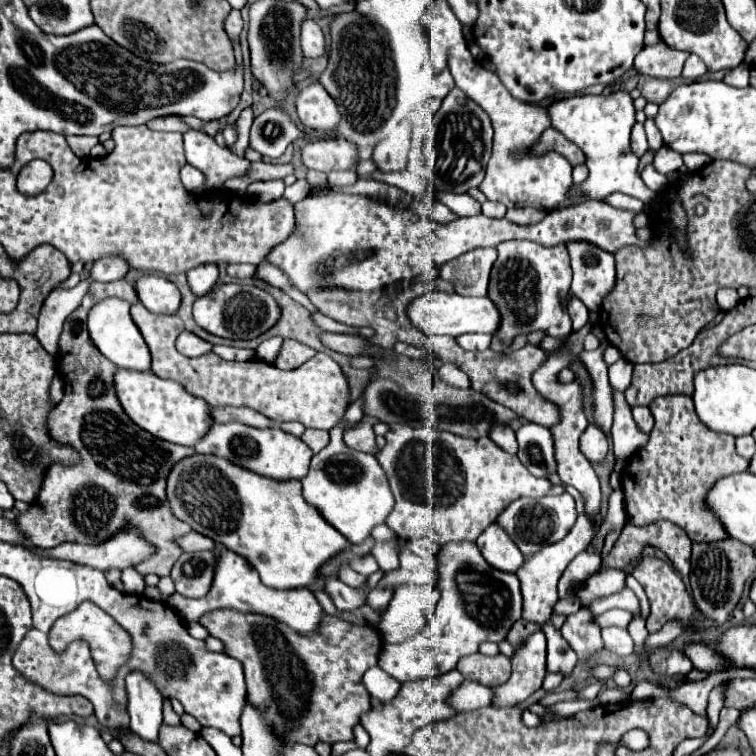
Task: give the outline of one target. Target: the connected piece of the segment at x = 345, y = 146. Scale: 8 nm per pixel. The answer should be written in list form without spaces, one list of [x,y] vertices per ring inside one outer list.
[[[345,139],[309,143],[301,149],[301,163],[307,169],[325,171],[325,173],[337,169],[355,169],[357,147]]]

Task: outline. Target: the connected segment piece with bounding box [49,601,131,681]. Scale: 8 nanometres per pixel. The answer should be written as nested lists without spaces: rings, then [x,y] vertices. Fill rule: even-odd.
[[[83,601],[75,611],[63,615],[61,619],[55,621],[51,633],[49,633],[49,645],[53,647],[53,651],[57,653],[63,653],[67,649],[67,645],[75,639],[83,639],[91,645],[91,655],[93,655],[93,661],[101,673],[101,677],[105,681],[113,679],[115,671],[129,659],[129,653],[131,653],[131,637],[125,629],[121,629],[115,619],[111,615],[107,615],[103,609],[99,609],[95,603],[91,601]]]

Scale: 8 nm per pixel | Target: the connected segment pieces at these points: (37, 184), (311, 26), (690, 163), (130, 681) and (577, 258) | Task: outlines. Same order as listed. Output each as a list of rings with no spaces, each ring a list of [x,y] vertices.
[[[35,159],[31,163],[27,163],[17,176],[17,189],[23,195],[37,195],[41,193],[49,181],[53,179],[53,171],[51,165],[47,165],[41,159]]]
[[[305,19],[301,27],[301,49],[305,57],[319,59],[325,55],[325,37],[313,19]]]
[[[685,153],[685,155],[683,155],[683,163],[685,163],[685,167],[691,169],[691,171],[701,169],[701,167],[707,165],[709,161],[711,161],[711,157],[709,157],[709,155],[703,155],[703,153]]]
[[[133,671],[125,677],[127,689],[127,709],[131,717],[131,731],[145,741],[157,741],[159,727],[163,723],[161,715],[161,693],[141,671]]]
[[[567,245],[573,267],[571,293],[585,303],[589,311],[599,311],[607,293],[615,287],[615,259],[611,253],[589,245]]]

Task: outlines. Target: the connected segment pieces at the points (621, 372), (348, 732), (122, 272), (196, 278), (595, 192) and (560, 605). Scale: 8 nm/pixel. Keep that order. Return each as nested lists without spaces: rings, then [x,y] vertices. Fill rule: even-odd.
[[[619,359],[615,361],[613,365],[609,365],[609,381],[611,381],[611,387],[619,389],[619,391],[625,391],[631,383],[631,373],[633,373],[633,363],[627,361],[627,359]]]
[[[233,609],[205,613],[199,619],[199,625],[203,625],[211,637],[223,641],[227,655],[243,663],[247,679],[247,701],[251,701],[251,705],[259,705],[259,709],[267,713],[267,721],[275,725],[275,733],[279,733],[279,737],[287,737],[287,741],[305,743],[309,747],[315,747],[319,741],[353,741],[353,727],[359,723],[359,717],[371,707],[369,693],[363,687],[361,677],[369,667],[377,665],[379,659],[381,635],[375,627],[359,627],[335,615],[323,613],[323,625],[319,625],[315,633],[301,637],[281,621],[253,613],[239,613]]]
[[[101,257],[95,261],[91,275],[97,281],[113,281],[113,279],[123,279],[129,273],[129,263],[121,257]]]
[[[197,265],[195,269],[189,269],[187,271],[187,279],[189,279],[189,285],[193,289],[193,293],[197,297],[205,295],[207,291],[211,291],[211,287],[217,283],[219,279],[219,271],[217,271],[217,265]]]
[[[613,91],[609,95],[585,95],[585,97],[565,97],[547,105],[547,113],[551,117],[551,127],[563,133],[569,141],[583,149],[587,157],[589,177],[573,185],[569,197],[587,197],[591,201],[603,201],[607,195],[619,191],[631,197],[641,199],[643,203],[653,201],[653,197],[643,195],[643,181],[639,175],[639,157],[631,151],[629,135],[635,123],[635,107],[633,99],[627,91]]]
[[[572,595],[570,598],[565,598],[557,602],[556,613],[561,613],[561,615],[569,616],[575,614],[580,609],[580,607],[580,600],[576,595]]]

